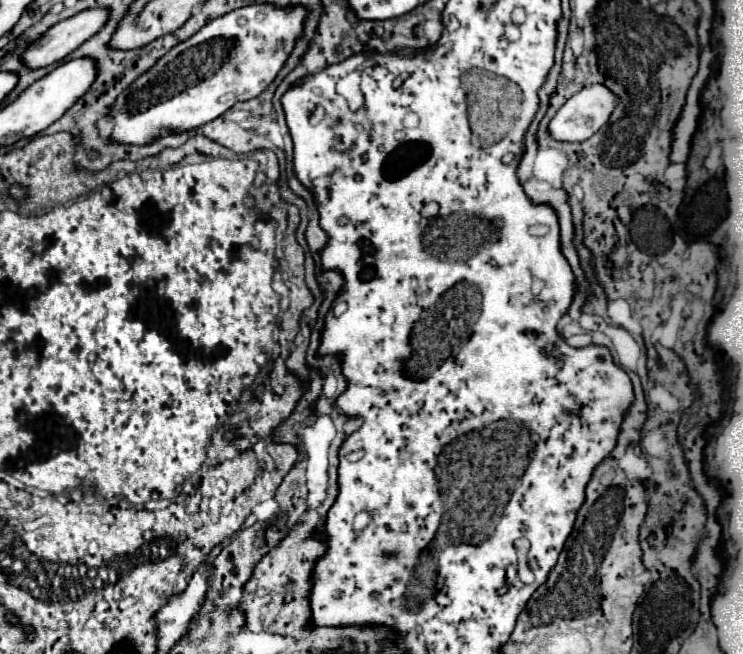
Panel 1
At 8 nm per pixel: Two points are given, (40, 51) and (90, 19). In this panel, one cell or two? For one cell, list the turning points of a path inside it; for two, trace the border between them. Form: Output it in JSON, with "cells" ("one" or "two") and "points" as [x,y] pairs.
{"cells":"one","points":[[63,33]]}

